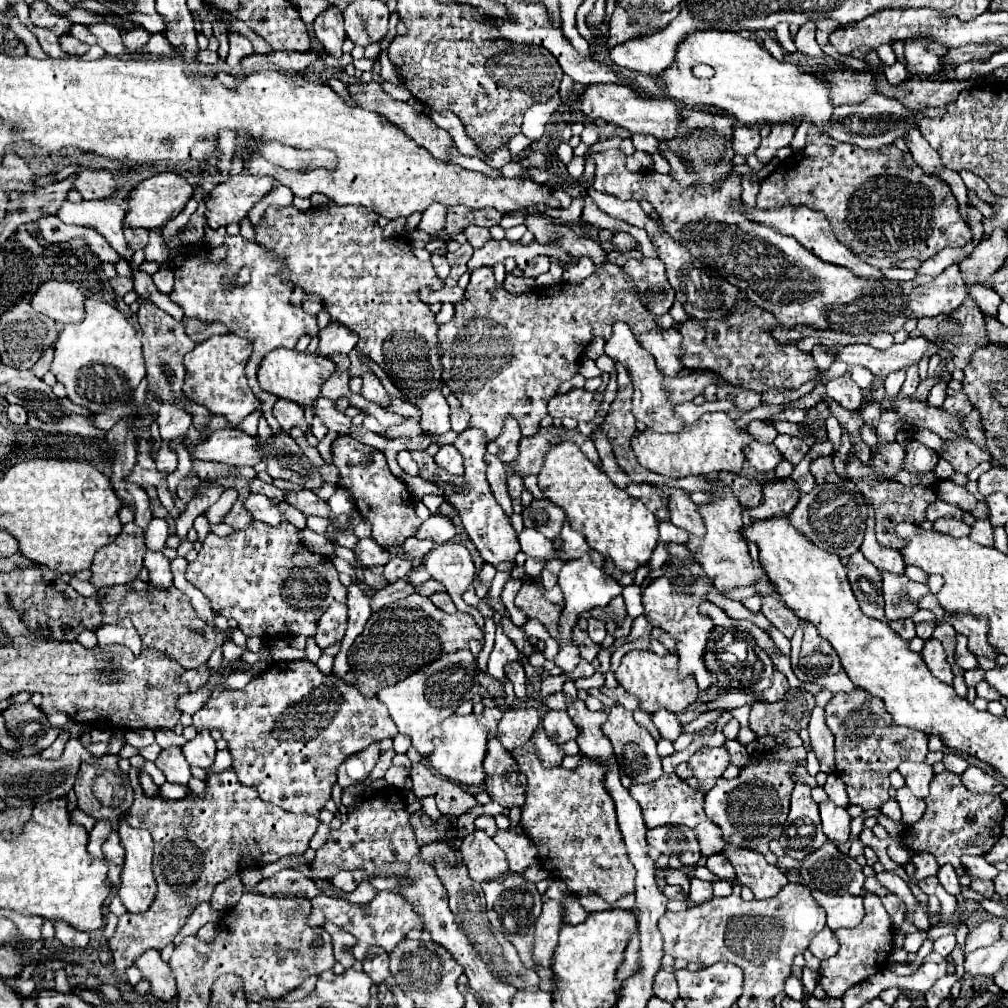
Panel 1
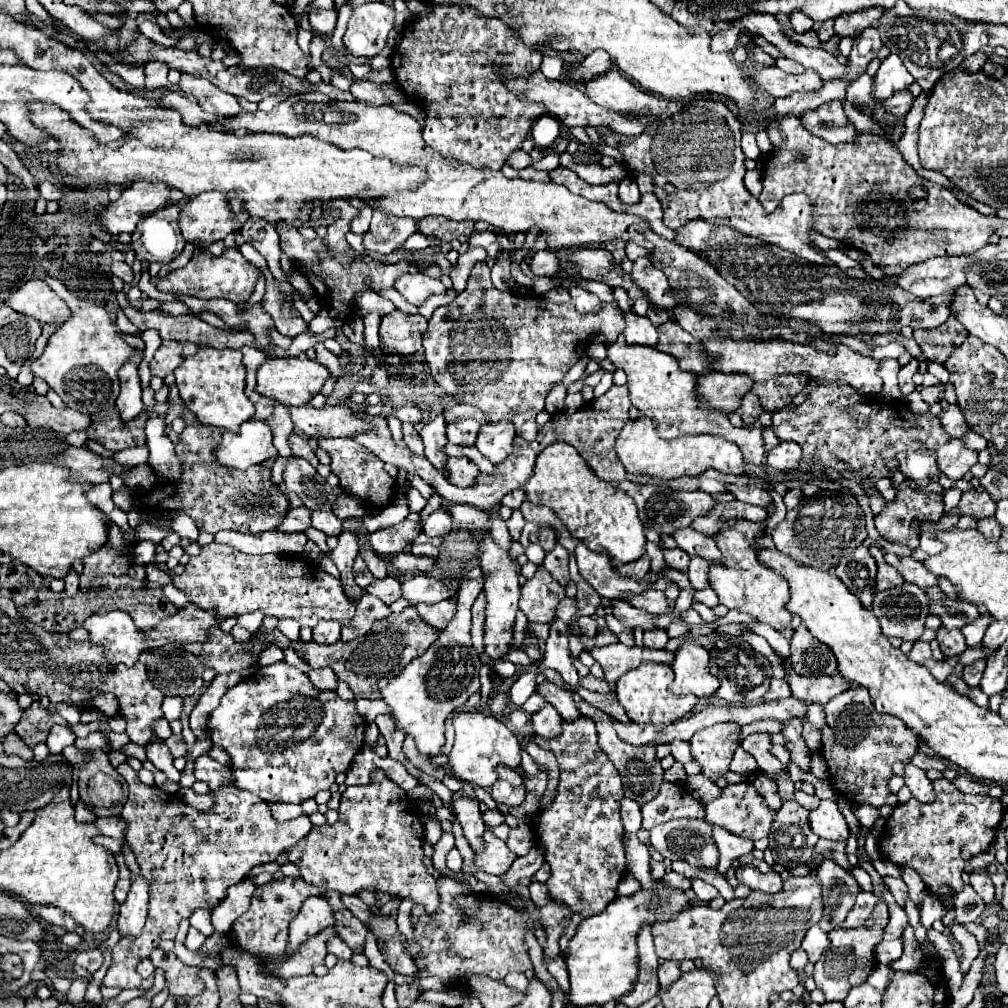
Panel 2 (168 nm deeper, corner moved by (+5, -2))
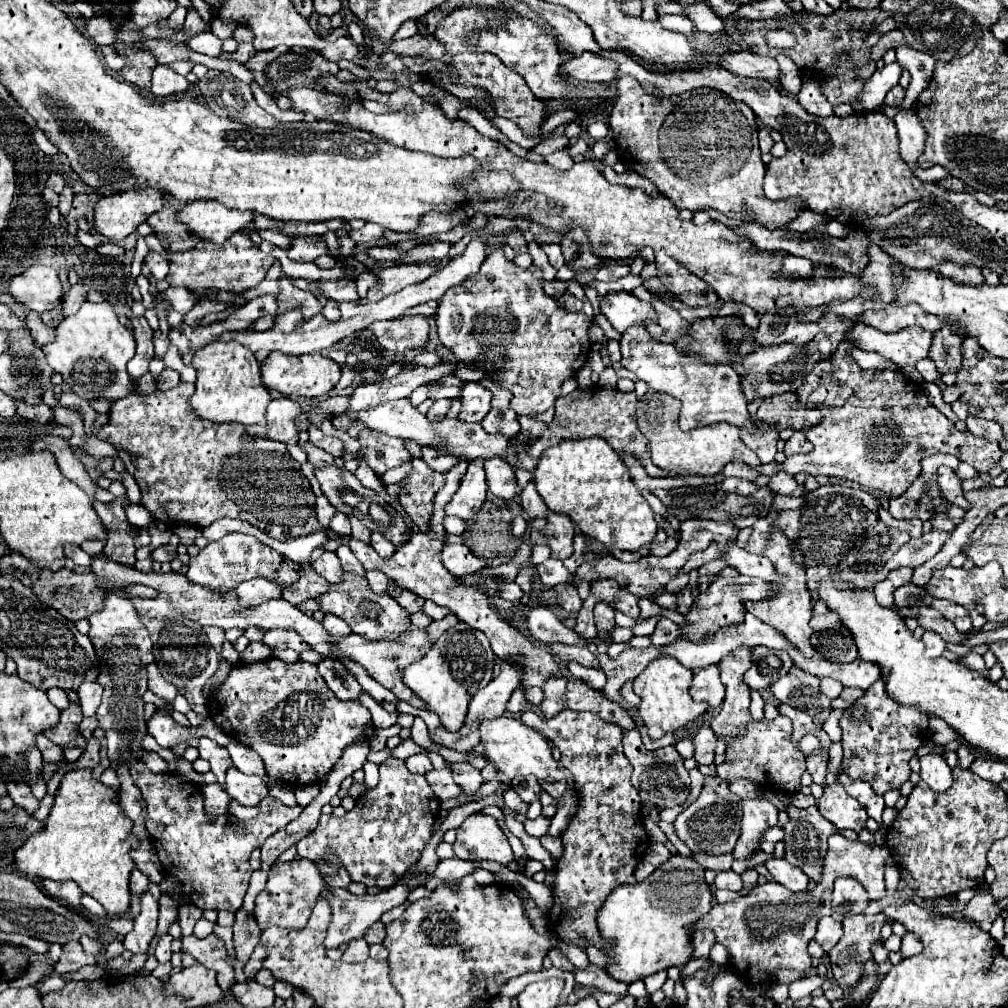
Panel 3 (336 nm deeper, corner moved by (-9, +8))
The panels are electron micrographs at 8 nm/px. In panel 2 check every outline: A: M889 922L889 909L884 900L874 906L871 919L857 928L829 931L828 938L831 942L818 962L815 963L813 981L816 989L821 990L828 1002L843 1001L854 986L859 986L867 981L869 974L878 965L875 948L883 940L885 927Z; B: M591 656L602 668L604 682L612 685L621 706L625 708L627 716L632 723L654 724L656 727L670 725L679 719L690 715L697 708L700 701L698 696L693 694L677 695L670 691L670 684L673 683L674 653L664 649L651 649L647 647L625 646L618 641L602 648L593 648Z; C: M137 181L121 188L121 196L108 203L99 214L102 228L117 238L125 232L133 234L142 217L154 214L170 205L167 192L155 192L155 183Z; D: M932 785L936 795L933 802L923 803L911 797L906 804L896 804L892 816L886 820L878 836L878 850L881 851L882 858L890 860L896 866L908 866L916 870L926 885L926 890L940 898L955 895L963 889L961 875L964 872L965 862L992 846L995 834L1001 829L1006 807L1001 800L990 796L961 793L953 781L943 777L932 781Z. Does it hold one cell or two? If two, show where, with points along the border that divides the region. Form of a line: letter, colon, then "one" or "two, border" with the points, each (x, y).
A: one
B: two, border (671, 665), (656, 661), (643, 661), (625, 672), (614, 685)
C: one
D: one

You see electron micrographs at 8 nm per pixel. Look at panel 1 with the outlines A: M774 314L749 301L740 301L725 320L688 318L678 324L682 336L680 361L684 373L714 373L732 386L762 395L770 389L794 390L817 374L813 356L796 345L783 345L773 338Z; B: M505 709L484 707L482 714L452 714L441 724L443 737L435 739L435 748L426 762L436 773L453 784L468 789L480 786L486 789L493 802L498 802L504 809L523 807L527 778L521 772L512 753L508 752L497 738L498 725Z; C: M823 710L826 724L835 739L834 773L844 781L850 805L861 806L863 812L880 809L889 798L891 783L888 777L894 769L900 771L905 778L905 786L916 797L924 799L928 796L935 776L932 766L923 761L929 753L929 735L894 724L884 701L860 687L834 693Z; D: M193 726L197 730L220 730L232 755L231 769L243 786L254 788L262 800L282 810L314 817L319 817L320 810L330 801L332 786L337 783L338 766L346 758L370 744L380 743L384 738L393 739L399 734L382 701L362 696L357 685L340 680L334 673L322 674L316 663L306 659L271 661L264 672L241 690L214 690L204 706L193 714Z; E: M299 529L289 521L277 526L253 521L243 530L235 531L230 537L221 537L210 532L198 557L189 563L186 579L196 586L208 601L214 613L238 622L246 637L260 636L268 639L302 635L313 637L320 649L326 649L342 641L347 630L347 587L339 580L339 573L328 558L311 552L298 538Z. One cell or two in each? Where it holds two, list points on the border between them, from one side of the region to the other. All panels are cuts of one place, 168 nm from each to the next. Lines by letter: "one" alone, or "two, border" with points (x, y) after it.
A: one
B: two, border (496, 735), (492, 734), (487, 739), (487, 751), (482, 763), (486, 776), (482, 786)
C: two, border (922, 761), (903, 760), (897, 768)
D: one
E: two, border (346, 603), (333, 602), (321, 614), (313, 636)

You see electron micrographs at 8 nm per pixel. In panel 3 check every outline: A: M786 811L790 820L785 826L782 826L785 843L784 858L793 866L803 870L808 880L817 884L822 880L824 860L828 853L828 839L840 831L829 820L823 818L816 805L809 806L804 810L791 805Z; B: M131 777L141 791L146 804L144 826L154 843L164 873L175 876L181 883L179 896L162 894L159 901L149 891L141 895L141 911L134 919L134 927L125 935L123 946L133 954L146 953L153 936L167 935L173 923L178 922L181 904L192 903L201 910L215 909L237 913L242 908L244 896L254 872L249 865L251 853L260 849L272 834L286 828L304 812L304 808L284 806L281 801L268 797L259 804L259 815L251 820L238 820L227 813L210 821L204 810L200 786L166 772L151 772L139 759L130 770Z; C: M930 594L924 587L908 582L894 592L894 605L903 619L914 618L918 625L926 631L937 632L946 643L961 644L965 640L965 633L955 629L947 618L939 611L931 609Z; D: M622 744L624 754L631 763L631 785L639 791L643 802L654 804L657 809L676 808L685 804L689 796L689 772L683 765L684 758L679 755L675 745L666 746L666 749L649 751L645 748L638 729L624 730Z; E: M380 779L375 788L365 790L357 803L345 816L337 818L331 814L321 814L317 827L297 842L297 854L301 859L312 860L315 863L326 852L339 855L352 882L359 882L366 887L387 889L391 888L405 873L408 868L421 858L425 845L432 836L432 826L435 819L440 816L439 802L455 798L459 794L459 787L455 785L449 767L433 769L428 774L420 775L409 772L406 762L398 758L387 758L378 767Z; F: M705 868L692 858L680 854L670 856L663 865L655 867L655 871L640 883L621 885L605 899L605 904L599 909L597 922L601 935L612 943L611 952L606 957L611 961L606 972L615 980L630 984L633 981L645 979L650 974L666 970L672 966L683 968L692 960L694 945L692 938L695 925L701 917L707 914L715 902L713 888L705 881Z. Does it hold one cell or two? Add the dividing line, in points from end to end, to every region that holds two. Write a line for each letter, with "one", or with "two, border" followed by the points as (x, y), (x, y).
A: one
B: two, border (158, 901), (157, 918), (156, 934)
C: one
D: one
E: two, border (425, 775), (426, 782), (440, 800)
F: one

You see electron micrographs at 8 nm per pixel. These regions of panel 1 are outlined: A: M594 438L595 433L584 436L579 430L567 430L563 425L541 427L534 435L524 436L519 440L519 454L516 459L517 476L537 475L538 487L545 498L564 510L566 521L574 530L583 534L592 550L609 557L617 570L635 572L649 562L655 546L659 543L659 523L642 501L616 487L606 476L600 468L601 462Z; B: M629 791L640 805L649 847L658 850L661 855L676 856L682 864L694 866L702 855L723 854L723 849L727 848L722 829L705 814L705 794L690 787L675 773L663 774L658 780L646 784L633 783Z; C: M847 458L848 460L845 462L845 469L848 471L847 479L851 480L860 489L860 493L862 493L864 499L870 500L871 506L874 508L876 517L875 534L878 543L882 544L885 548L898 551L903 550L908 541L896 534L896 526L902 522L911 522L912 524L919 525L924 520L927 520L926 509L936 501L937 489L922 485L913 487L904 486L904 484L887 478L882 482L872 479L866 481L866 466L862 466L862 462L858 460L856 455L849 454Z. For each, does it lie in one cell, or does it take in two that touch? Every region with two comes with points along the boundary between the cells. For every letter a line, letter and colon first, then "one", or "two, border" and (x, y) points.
A: two, border (599, 467), (572, 441), (564, 440), (556, 443), (545, 454), (539, 472), (536, 474)
B: two, border (647, 829), (667, 824), (687, 826), (694, 832), (698, 847), (703, 854)
C: one

